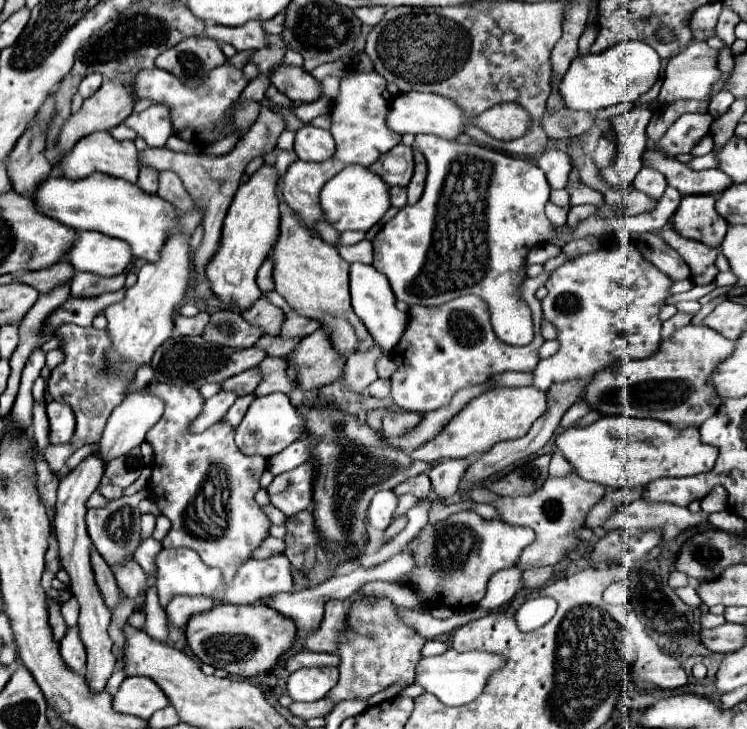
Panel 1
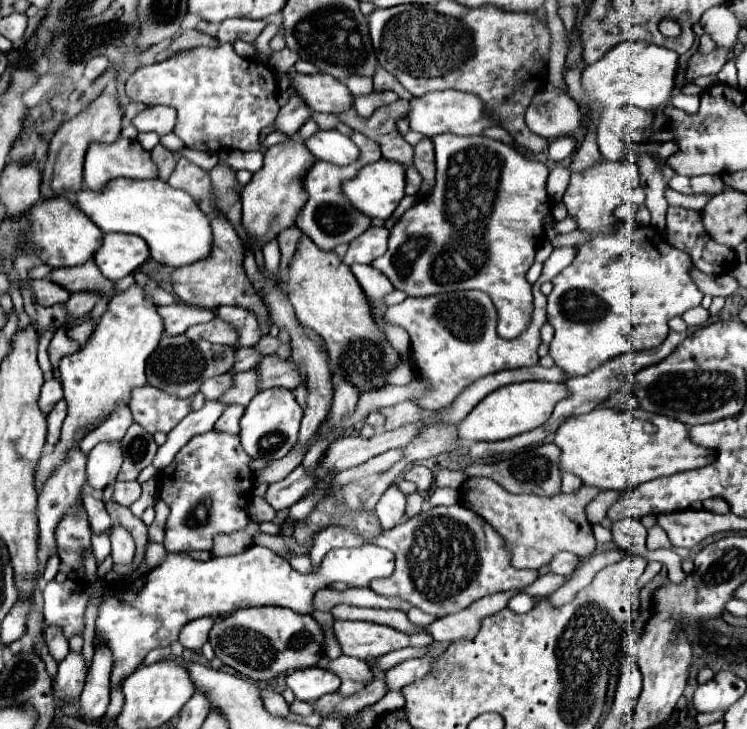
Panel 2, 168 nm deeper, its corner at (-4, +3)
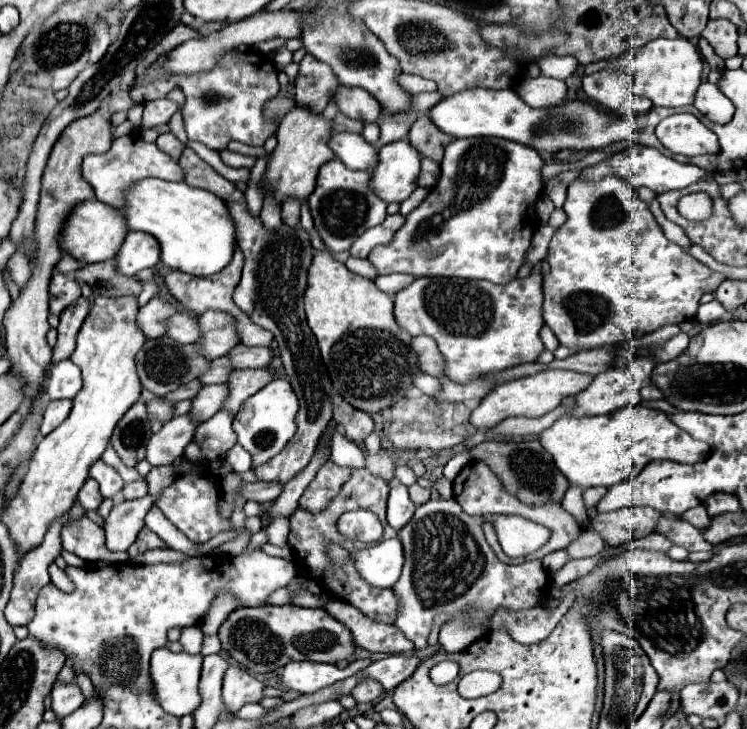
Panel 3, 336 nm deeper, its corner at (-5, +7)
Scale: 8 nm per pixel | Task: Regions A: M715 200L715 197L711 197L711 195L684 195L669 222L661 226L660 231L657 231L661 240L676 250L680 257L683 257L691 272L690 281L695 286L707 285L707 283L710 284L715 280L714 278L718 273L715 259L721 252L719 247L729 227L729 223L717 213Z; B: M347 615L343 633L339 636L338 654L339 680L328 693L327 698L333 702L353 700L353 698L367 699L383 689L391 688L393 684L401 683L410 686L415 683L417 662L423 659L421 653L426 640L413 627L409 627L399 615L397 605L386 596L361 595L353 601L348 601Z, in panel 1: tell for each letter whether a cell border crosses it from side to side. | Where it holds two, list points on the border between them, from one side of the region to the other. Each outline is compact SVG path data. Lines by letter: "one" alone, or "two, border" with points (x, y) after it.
A: two, border (670, 221), (670, 224), (682, 236), (718, 248)
B: one

